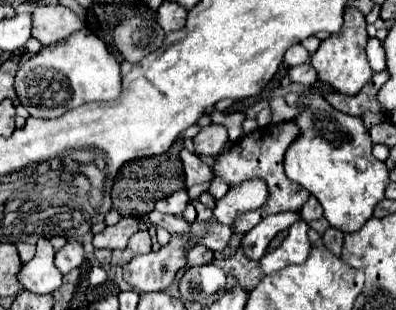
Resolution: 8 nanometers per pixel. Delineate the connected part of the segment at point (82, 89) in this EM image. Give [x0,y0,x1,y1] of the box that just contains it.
[16,29,122,119]

